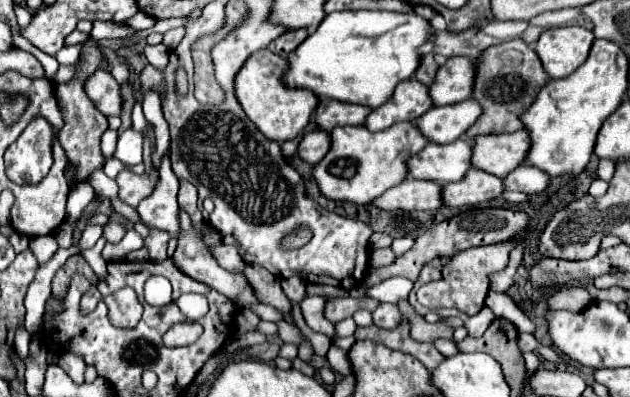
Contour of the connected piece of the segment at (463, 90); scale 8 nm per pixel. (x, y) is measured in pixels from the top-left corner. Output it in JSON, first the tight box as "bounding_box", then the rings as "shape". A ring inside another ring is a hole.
{"bounding_box":[430,57,474,105],"shape":[[[450,57],[440,69],[430,89],[432,103],[438,105],[452,105],[470,99],[472,85],[474,85],[474,59],[470,57]]]}

